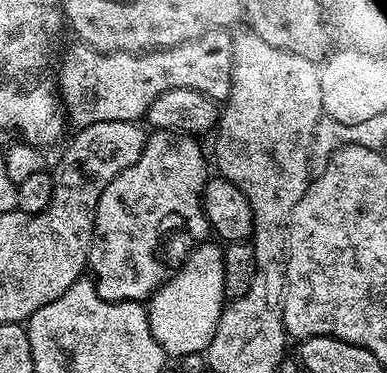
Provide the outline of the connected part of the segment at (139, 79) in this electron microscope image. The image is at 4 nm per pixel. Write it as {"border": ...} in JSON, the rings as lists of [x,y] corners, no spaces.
{"border":[[[206,38],[192,40],[178,48],[134,54],[129,58],[68,57],[62,69],[60,64],[56,72],[56,91],[65,119],[69,123],[71,120],[75,129],[87,128],[98,122],[138,122],[160,94],[177,88],[193,89],[210,102],[225,101],[230,93],[232,56],[220,45],[210,42]]]}

